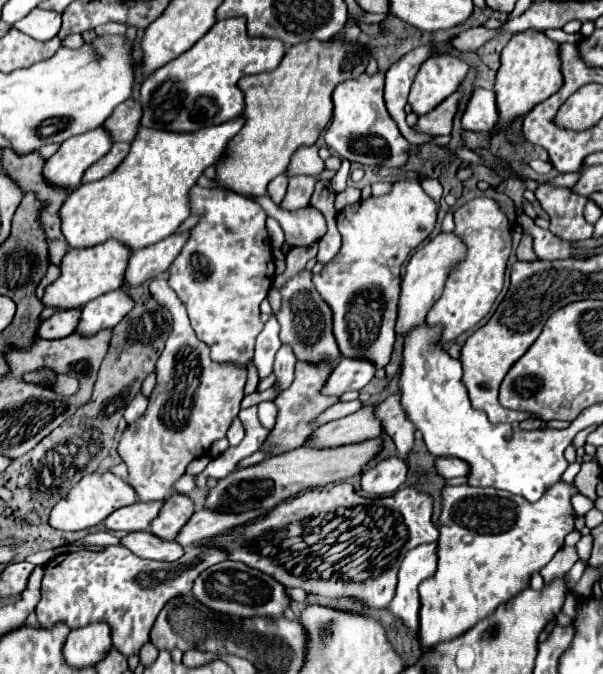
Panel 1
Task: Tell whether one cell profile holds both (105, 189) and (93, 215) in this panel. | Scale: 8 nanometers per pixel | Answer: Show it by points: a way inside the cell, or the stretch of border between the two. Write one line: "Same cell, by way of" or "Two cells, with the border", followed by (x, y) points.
Same cell, by way of (101, 201)

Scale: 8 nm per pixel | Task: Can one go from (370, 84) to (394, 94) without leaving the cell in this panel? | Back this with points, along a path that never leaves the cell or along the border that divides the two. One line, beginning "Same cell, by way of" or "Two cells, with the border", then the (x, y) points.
Two cells, with the border (386, 72), (384, 80), (384, 102), (386, 106)

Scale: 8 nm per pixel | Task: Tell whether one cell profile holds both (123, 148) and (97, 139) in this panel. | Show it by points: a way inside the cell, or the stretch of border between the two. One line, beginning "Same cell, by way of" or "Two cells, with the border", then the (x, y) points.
Two cells, with the border (82, 183), (84, 172), (93, 163), (100, 161), (107, 155), (114, 144)

